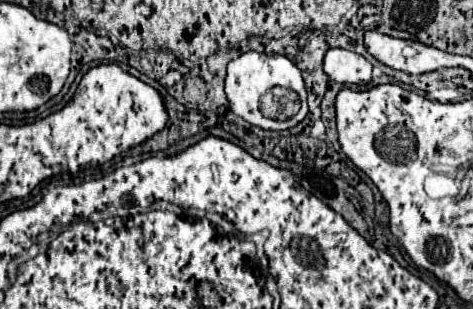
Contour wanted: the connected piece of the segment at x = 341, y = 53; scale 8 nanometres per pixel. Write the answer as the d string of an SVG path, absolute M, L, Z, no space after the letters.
M328 49L324 57L324 71L330 79L342 85L366 87L372 81L372 63L346 49Z

